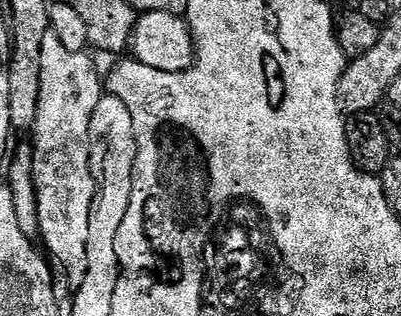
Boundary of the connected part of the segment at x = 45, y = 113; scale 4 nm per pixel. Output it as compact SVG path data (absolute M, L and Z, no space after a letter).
M60 39L46 40L43 47L43 55L41 56L41 83L39 85L39 111L37 118L31 130L31 148L33 151L33 176L37 182L37 210L39 211L39 219L41 223L40 238L45 239L45 245L49 248L50 253L53 255L52 260L65 268L65 277L73 284L73 287L80 287L83 279L87 279L87 241L88 231L91 227L91 219L93 218L93 211L95 202L99 196L99 177L95 172L95 158L93 155L93 145L91 144L90 137L92 135L92 119L96 114L96 108L99 107L103 96L103 77L97 74L97 69L93 66L93 61L88 57L88 52L77 52L75 50L68 50Z

